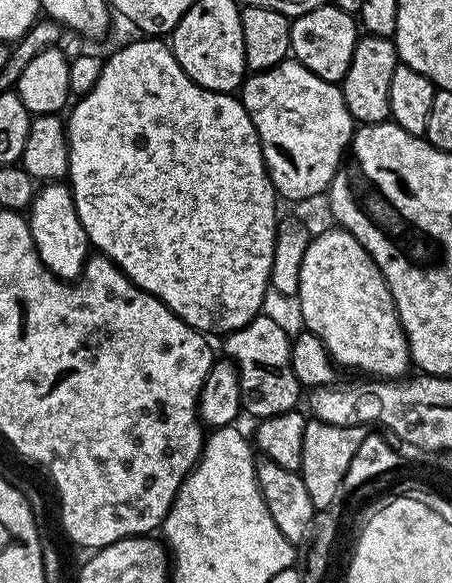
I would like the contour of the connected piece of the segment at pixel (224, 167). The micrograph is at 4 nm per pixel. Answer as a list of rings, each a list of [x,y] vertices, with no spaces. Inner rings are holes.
[[[142,36],[139,39],[139,42],[130,42],[127,46],[120,47],[111,58],[107,57],[102,63],[100,80],[69,107],[70,118],[65,119],[66,135],[70,137],[68,185],[74,193],[80,224],[84,224],[84,232],[90,237],[91,247],[97,253],[105,254],[113,260],[122,269],[122,273],[131,278],[139,288],[160,299],[177,318],[184,320],[192,328],[210,336],[225,336],[232,330],[244,328],[244,324],[258,317],[264,296],[267,290],[271,289],[270,269],[274,259],[276,233],[276,191],[270,182],[270,175],[266,173],[266,162],[262,159],[262,145],[258,133],[241,101],[233,93],[222,94],[218,90],[206,90],[193,82],[184,72],[184,68],[180,68],[173,49],[167,43],[165,46],[161,37]]]

